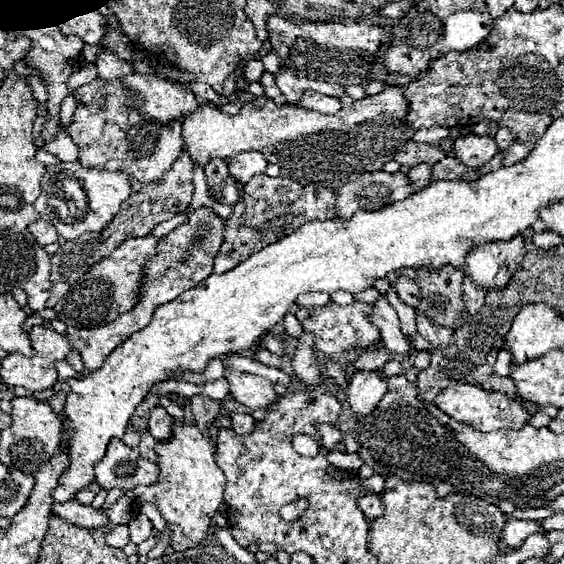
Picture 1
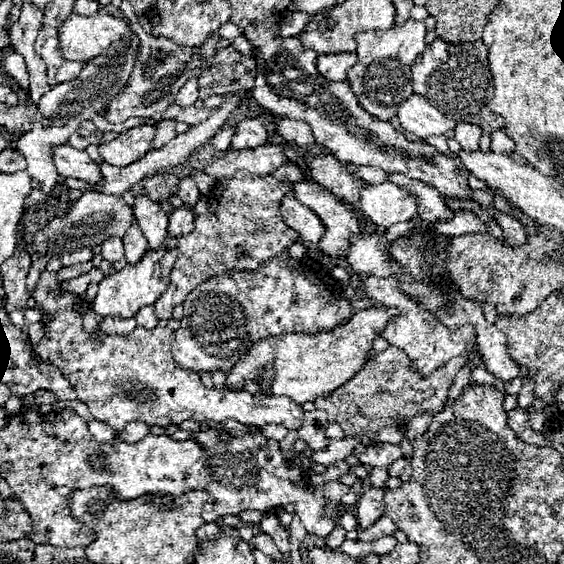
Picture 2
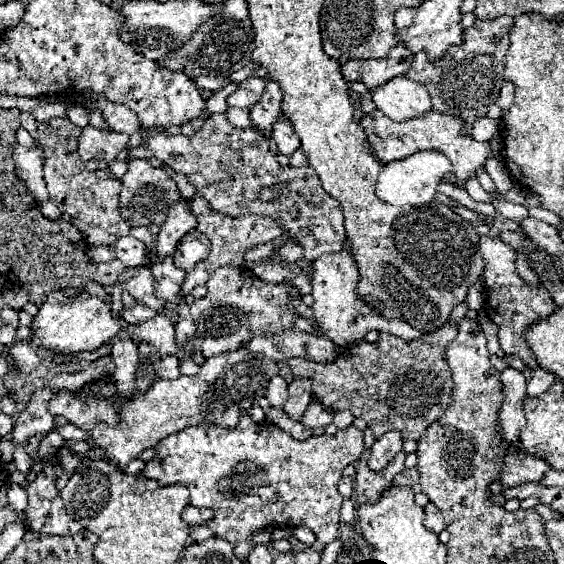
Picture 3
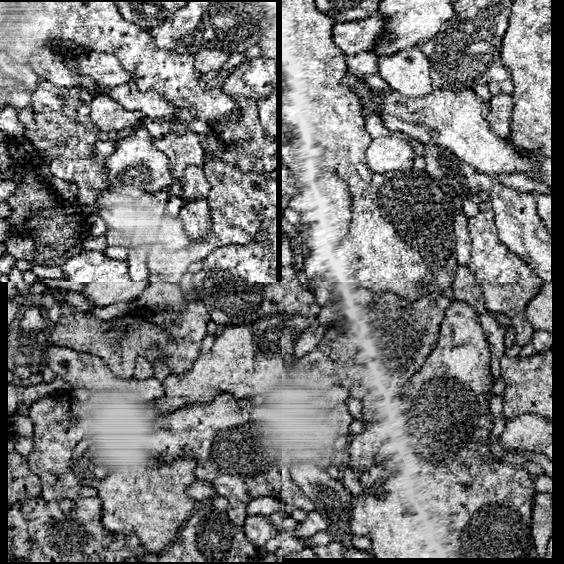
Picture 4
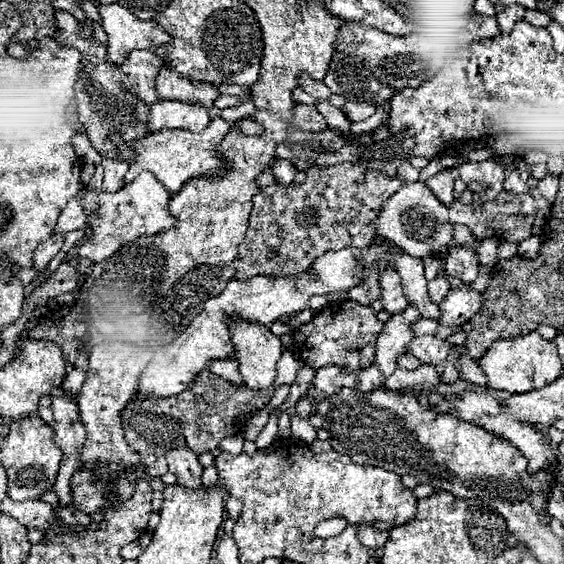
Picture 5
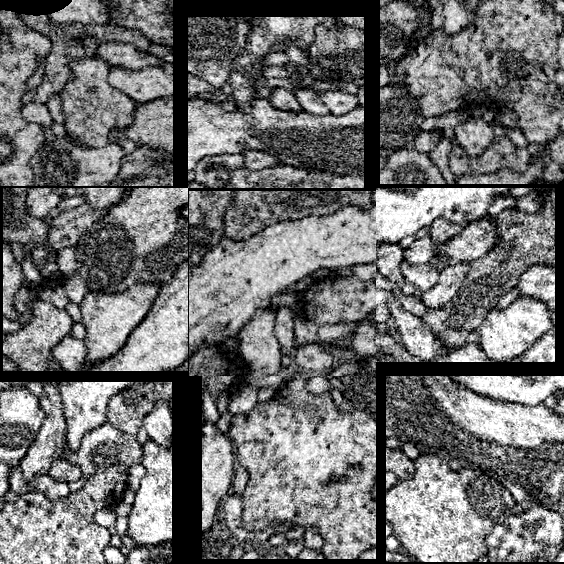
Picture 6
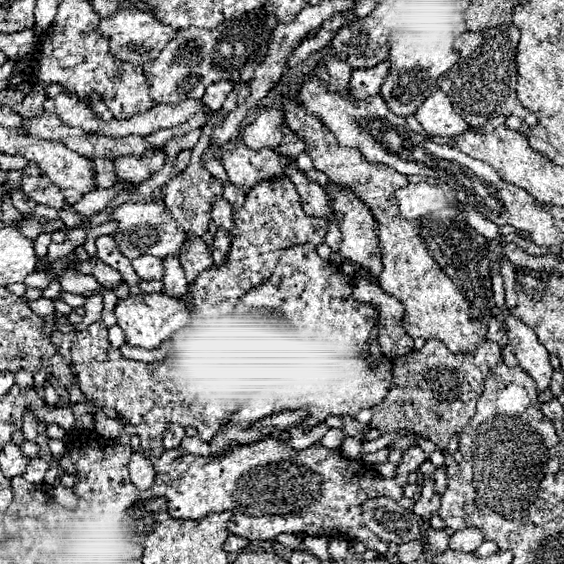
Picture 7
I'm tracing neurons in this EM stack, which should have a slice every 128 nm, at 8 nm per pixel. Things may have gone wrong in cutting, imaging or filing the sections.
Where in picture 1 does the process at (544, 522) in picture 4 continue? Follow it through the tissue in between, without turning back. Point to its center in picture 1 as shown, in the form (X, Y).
(5, 490)

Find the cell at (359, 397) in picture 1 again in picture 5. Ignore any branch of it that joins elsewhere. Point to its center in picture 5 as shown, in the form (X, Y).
(397, 332)

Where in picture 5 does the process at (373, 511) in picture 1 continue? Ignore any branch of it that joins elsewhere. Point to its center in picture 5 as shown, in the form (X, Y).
(369, 537)

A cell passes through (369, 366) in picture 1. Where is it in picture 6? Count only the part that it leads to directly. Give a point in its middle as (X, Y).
(381, 314)

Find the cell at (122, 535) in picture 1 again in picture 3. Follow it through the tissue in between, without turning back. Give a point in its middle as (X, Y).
(433, 519)

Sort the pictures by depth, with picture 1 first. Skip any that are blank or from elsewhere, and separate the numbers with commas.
1, 6, 5, 3, 4, 7, 2

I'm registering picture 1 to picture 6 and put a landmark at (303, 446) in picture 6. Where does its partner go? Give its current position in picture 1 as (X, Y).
(283, 477)

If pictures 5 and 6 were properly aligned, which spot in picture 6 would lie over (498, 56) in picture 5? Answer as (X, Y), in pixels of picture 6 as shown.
(478, 17)

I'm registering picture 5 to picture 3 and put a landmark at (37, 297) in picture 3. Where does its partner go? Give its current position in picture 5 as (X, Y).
(538, 330)

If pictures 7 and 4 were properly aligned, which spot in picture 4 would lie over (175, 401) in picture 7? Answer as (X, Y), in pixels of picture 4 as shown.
(149, 347)

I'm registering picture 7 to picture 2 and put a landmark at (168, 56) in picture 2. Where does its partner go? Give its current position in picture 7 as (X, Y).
(192, 49)

